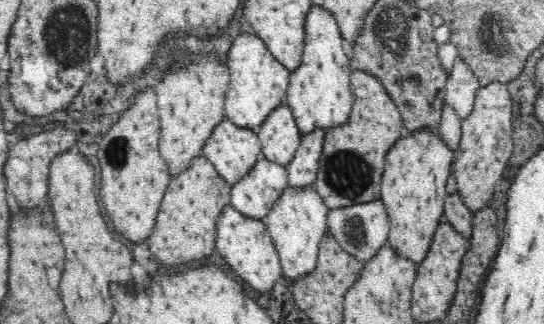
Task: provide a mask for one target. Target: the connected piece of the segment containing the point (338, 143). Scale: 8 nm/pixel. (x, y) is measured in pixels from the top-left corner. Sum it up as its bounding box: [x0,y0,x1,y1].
[313,69,404,209]

